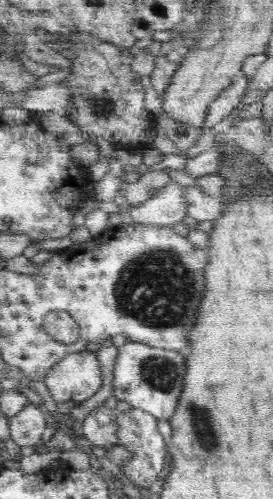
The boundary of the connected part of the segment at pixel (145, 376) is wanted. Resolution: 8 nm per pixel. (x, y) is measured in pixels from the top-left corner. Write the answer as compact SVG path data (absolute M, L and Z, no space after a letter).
M126 341L124 346L119 348L116 360L116 367L113 381L113 396L117 400L124 400L131 407L140 411L152 414L158 421L170 420L175 415L178 405L178 396L184 390L184 356L172 349L156 348L156 346L146 345L143 341Z

